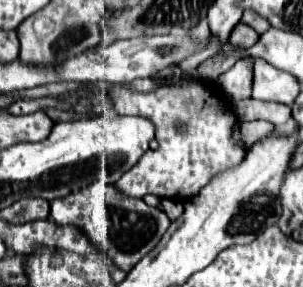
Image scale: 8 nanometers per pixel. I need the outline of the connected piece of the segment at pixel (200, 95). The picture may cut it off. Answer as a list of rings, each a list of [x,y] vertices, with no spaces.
[[[185,78],[185,80],[157,86],[151,92],[139,92],[125,84],[117,84],[117,86],[107,88],[107,92],[113,102],[113,110],[117,114],[131,114],[131,116],[141,116],[141,118],[151,120],[155,126],[155,138],[159,140],[157,150],[147,150],[143,154],[143,158],[139,158],[139,162],[117,180],[115,188],[125,196],[143,198],[145,194],[155,194],[157,198],[173,198],[173,200],[193,198],[195,194],[199,194],[199,190],[203,186],[207,186],[207,182],[211,182],[211,178],[215,174],[219,174],[231,166],[237,166],[239,162],[243,162],[243,158],[247,154],[247,150],[243,146],[239,146],[233,138],[233,128],[237,124],[237,116],[231,110],[231,104],[225,100],[225,96],[217,94],[217,86],[213,82]]]

